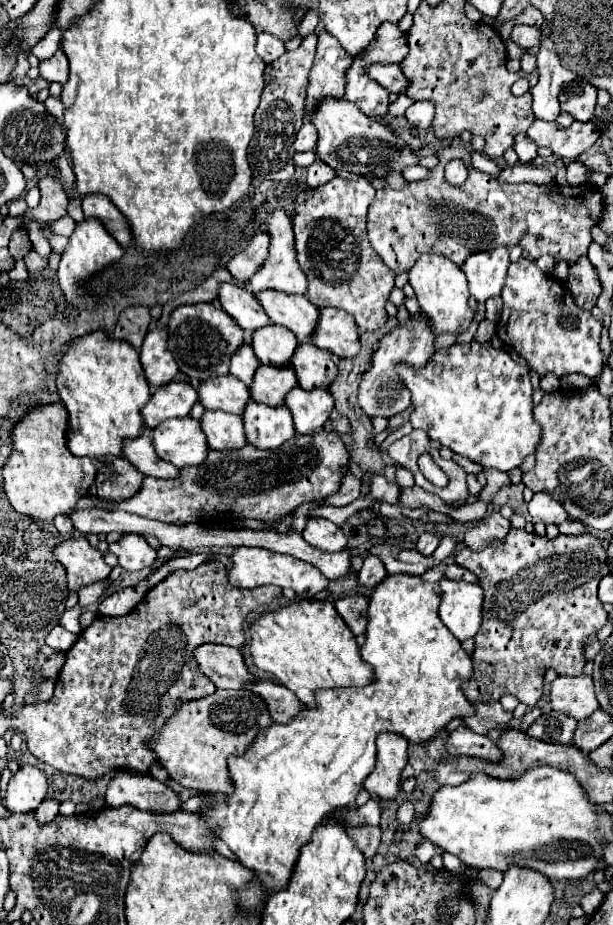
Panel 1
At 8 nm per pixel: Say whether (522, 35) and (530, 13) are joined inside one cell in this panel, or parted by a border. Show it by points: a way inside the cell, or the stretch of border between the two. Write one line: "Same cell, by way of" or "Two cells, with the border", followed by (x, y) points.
Two cells, with the border (516, 24), (534, 25), (538, 26), (538, 28), (541, 29)

